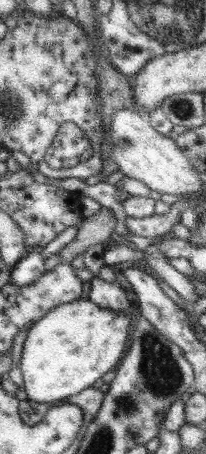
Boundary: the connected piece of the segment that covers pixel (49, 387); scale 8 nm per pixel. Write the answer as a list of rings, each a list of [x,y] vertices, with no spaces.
[[[77,299],[51,308],[28,330],[21,354],[21,374],[28,399],[55,402],[93,386],[99,378],[109,378],[129,346],[135,307],[114,314],[91,300]]]

